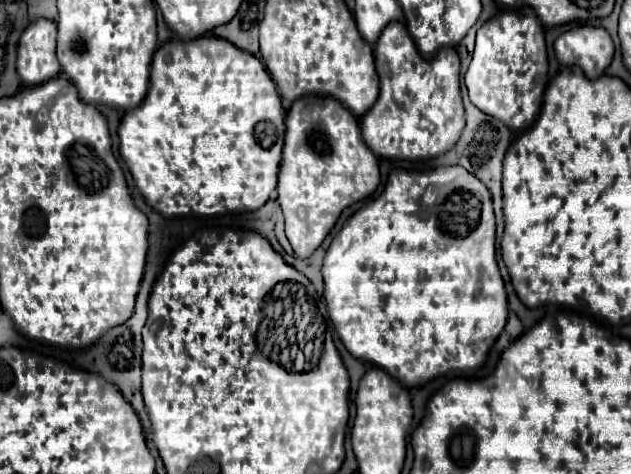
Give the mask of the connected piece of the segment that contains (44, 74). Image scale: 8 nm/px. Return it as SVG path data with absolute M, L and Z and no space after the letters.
M38 18L20 36L16 70L24 84L36 86L60 72L56 60L56 22Z

